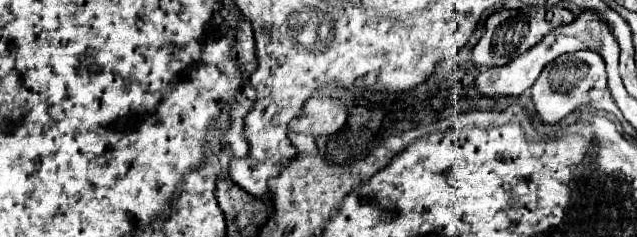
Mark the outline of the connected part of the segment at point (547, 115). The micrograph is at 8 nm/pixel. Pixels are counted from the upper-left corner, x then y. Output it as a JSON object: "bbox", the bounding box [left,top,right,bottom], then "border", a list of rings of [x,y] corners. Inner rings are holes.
{"bbox":[531,50,621,124],"border":[[[593,50],[565,54],[565,56],[559,56],[557,60],[553,60],[551,64],[547,64],[545,70],[541,72],[541,76],[537,78],[537,82],[531,86],[531,94],[533,94],[533,102],[535,102],[539,118],[547,124],[557,124],[561,118],[565,118],[567,114],[571,114],[575,108],[579,108],[583,104],[607,110],[607,112],[615,114],[617,118],[621,118],[621,112],[619,112],[615,100],[611,98],[611,92],[607,86],[605,62]]]}

